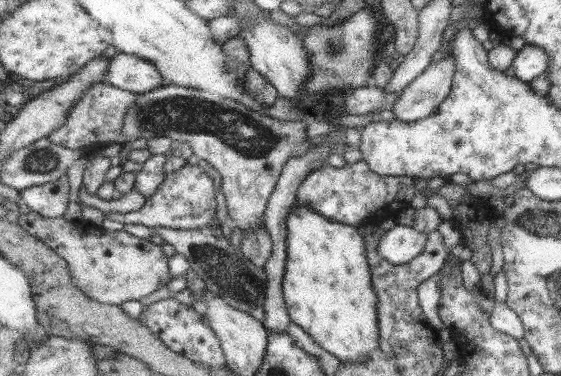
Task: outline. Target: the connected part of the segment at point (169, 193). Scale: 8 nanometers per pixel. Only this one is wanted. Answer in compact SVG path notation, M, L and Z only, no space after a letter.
M187 165L177 172L170 173L162 186L147 199L147 203L140 210L128 214L108 212L103 213L103 216L118 223L143 224L148 228L165 226L178 230L206 230L208 225L215 222L216 210L218 202L216 202L214 180L200 166Z

